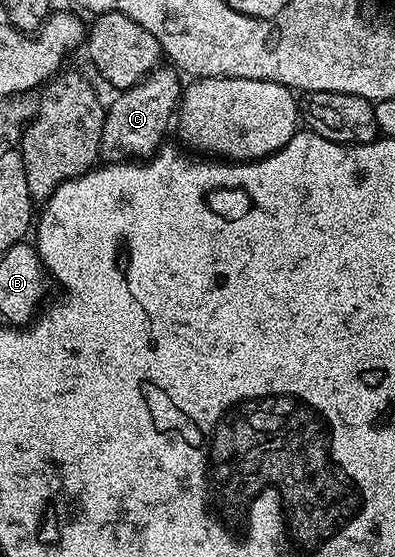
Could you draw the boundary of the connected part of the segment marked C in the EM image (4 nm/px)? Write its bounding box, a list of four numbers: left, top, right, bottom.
[100,66,182,164]

